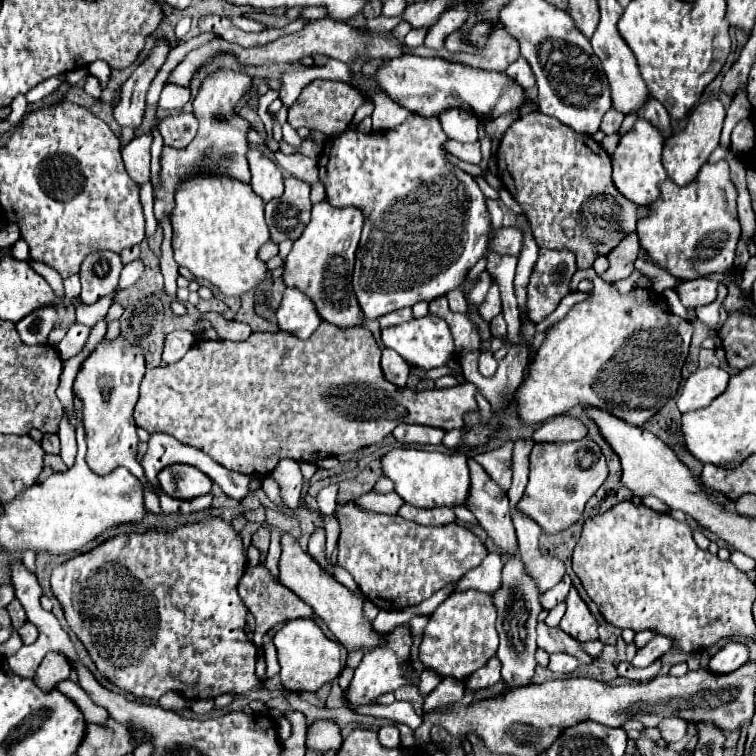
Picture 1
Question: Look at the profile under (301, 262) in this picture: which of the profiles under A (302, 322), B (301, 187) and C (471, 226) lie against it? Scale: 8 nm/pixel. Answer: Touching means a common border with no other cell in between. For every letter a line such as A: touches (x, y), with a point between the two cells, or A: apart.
A: touches (311, 298)
B: touches (306, 224)
C: touches (355, 251)

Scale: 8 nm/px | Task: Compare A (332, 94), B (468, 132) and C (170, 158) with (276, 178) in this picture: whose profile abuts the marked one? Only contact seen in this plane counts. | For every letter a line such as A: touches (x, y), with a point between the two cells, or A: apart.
A: apart
B: apart
C: touches (248, 166)

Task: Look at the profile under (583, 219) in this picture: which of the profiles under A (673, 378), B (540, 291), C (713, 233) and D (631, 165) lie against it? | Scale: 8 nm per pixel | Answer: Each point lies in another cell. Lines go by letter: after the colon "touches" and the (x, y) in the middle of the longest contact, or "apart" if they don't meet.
A: touches (585, 268)
B: touches (563, 249)
C: touches (635, 224)
D: touches (616, 186)

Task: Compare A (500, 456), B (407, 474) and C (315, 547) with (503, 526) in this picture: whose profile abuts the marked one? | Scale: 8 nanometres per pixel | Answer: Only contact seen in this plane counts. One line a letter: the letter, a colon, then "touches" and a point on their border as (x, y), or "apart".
A: touches (488, 474)
B: touches (469, 480)
C: apart

